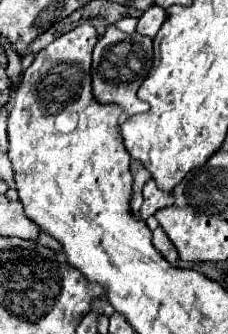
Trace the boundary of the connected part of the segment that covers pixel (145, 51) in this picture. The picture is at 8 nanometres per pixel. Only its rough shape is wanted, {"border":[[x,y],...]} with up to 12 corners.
{"border":[[108,26],[92,54],[92,94],[128,116],[150,106],[136,90],[152,38]]}

